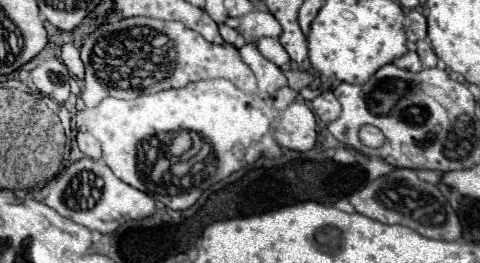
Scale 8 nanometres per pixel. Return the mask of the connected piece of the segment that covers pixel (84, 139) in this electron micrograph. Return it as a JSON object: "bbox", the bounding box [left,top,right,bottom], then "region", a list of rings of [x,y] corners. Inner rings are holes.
{"bbox":[77,132,101,160],"region":[[[87,132],[77,134],[77,146],[85,156],[89,156],[93,160],[101,158],[101,144],[91,134],[87,134]]]}

